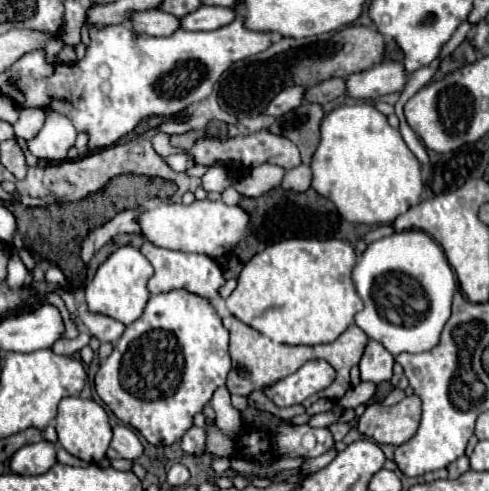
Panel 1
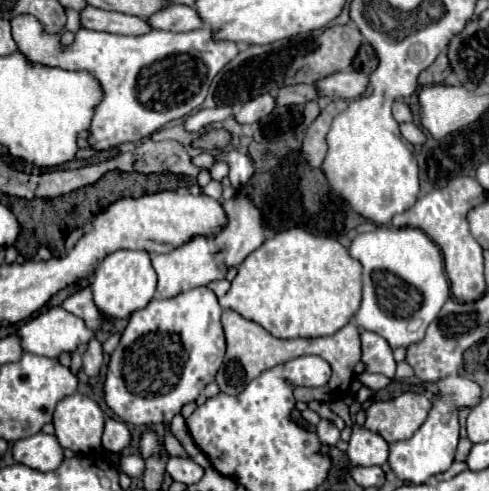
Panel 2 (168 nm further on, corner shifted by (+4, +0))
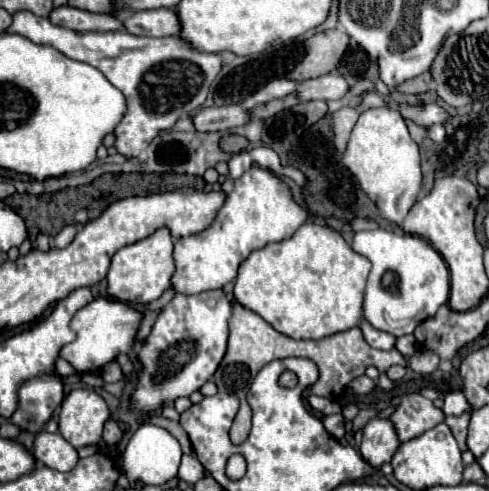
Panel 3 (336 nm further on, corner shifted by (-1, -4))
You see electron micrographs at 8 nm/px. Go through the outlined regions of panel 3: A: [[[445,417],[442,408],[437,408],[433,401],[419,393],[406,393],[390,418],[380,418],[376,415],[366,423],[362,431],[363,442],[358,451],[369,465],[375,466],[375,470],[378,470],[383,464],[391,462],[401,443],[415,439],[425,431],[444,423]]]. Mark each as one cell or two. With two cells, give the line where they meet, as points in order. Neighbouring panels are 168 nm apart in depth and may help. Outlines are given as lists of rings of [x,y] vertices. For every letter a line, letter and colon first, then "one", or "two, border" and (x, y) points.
A: two, border (390, 418), (397, 437), (402, 442)

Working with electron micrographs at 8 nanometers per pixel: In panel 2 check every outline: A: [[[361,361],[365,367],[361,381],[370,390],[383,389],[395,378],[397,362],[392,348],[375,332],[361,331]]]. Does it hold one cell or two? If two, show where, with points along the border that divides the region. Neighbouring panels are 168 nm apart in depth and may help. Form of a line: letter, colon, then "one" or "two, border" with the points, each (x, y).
A: two, border (363, 373), (382, 373), (391, 379)

